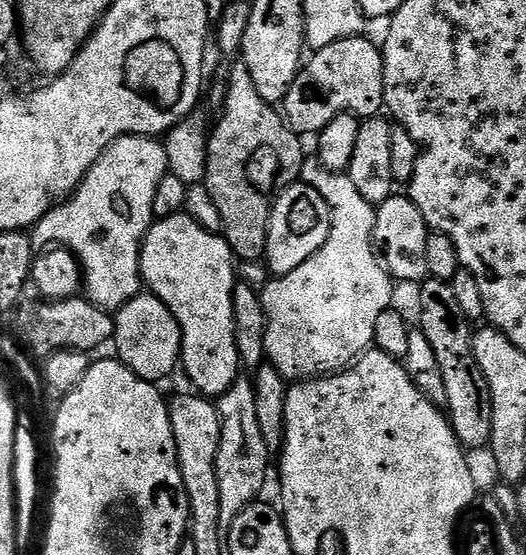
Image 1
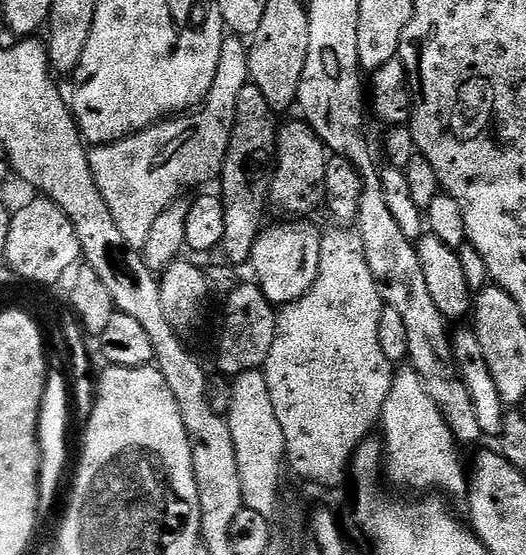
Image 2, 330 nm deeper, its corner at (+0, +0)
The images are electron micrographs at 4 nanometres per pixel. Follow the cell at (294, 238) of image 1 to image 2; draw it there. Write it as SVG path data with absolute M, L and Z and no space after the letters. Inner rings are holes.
M292 218L288 224L265 227L254 242L250 268L256 271L255 283L259 284L262 294L273 306L293 304L309 292L318 278L320 265L321 229L308 224L307 219Z

